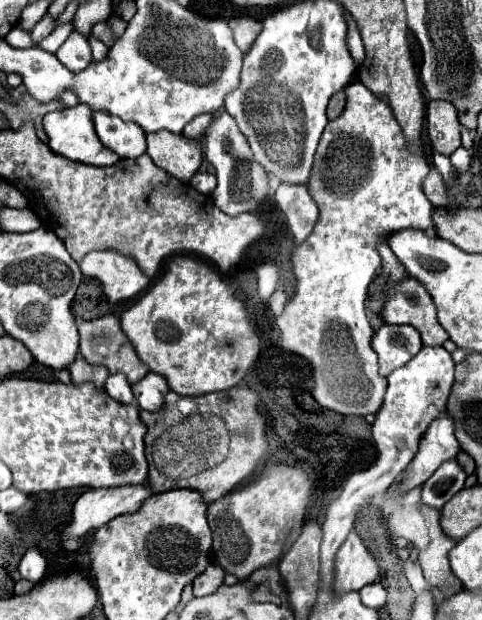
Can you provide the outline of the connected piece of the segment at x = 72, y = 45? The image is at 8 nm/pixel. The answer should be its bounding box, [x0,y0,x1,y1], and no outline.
[56,31,92,73]

